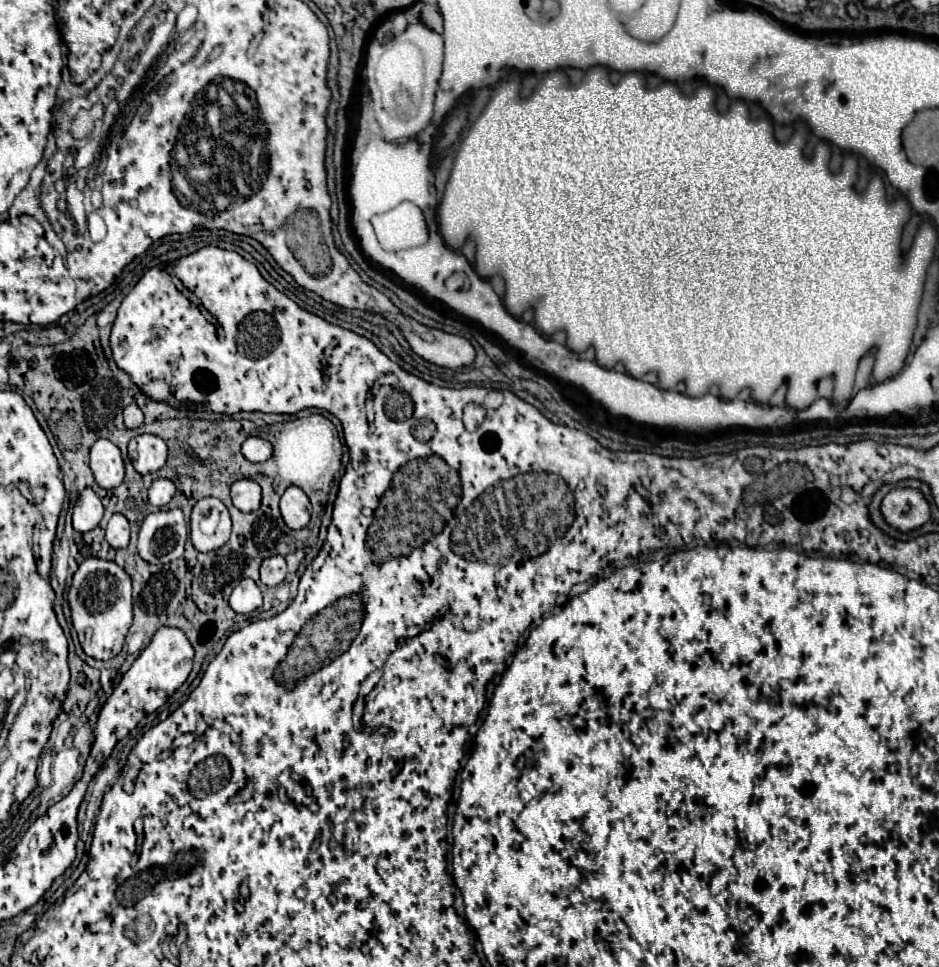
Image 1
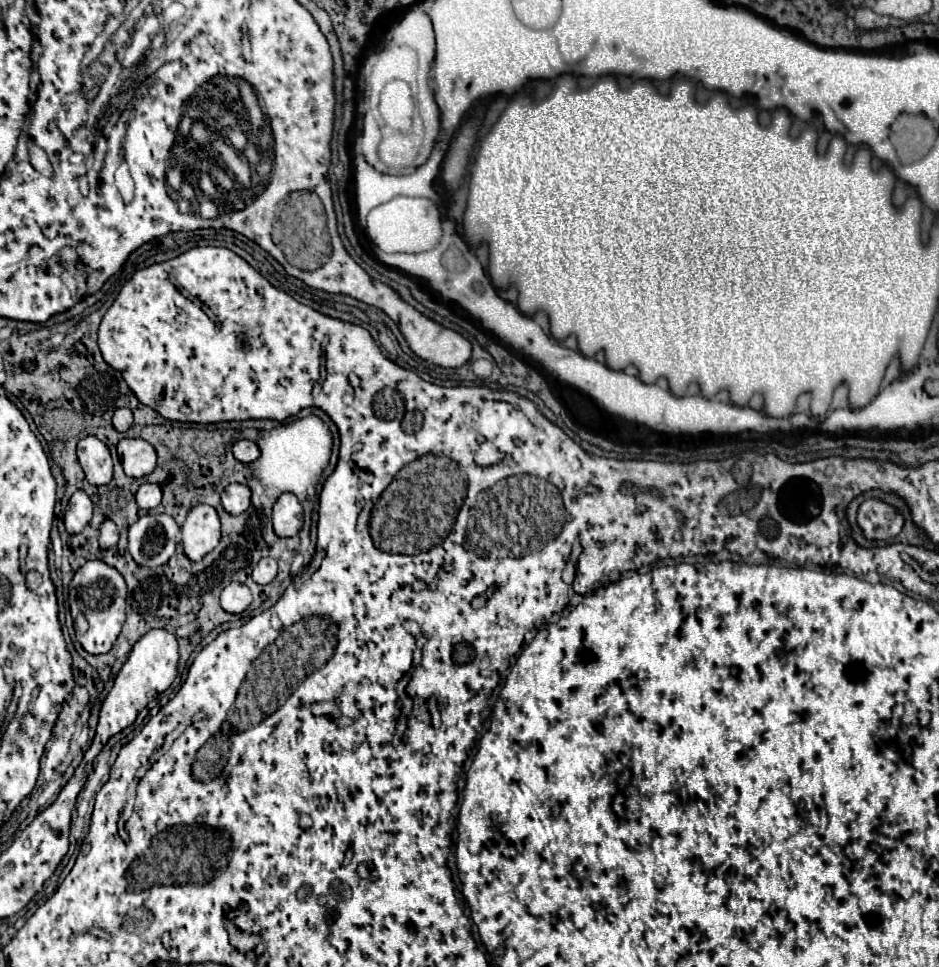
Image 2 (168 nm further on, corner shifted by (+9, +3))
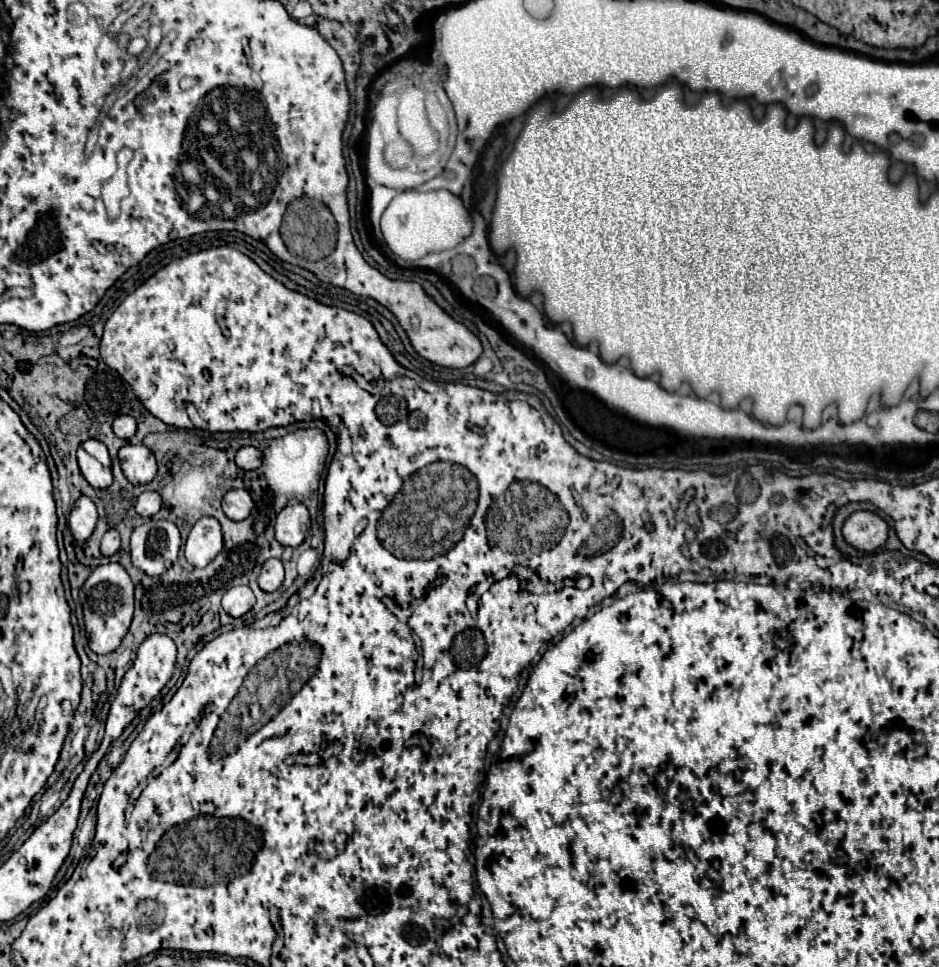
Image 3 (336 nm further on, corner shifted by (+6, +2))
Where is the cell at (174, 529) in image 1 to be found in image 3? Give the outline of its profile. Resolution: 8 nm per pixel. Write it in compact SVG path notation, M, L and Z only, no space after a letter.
M150 519L138 525L130 539L132 563L146 575L164 573L178 557L180 531L168 519Z

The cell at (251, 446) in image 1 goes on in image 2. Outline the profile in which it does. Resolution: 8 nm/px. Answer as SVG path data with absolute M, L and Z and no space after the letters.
M239 440L233 444L233 454L239 462L249 464L249 462L255 462L259 458L259 448L251 440Z

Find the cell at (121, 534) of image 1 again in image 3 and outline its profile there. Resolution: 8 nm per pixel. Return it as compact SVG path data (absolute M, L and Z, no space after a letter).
M108 529L102 537L100 549L102 549L102 555L106 555L106 557L114 555L120 549L120 533L116 529Z

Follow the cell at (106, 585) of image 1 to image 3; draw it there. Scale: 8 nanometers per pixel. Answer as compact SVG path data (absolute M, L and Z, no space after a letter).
M120 563L98 565L90 573L90 577L82 585L82 609L84 609L90 649L98 655L106 655L118 649L122 637L130 627L134 613L134 583Z

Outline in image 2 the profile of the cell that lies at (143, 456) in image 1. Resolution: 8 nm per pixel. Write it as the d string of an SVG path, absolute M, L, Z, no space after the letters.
M125 438L117 444L117 454L127 476L143 478L155 470L155 448L143 438Z

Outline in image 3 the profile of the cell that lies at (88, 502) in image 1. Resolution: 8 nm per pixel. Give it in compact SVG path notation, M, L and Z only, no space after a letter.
M80 497L74 507L72 507L72 513L68 517L68 527L74 535L74 539L78 541L86 541L94 527L96 527L96 521L98 521L98 513L96 513L96 505L92 503L90 497Z

